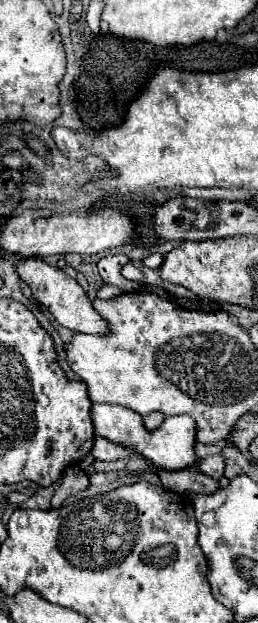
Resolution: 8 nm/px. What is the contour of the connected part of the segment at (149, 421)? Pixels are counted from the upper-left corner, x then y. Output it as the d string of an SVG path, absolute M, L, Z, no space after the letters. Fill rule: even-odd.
M150 412L150 414L146 414L142 420L144 420L144 426L146 426L146 430L156 430L162 422L164 422L164 414L162 412Z

